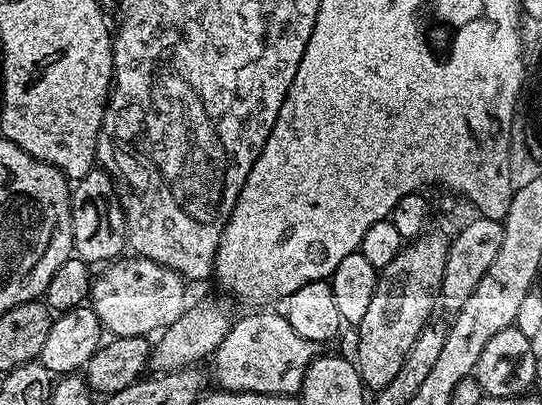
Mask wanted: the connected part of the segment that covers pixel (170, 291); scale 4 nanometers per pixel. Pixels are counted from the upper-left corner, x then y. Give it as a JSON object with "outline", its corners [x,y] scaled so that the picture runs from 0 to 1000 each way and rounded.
{"outline":[[[242,635],[216,640],[190,664],[196,669],[172,689],[166,719],[170,763],[212,832],[264,832],[301,817],[347,758],[345,704],[332,679],[273,637]]]}

